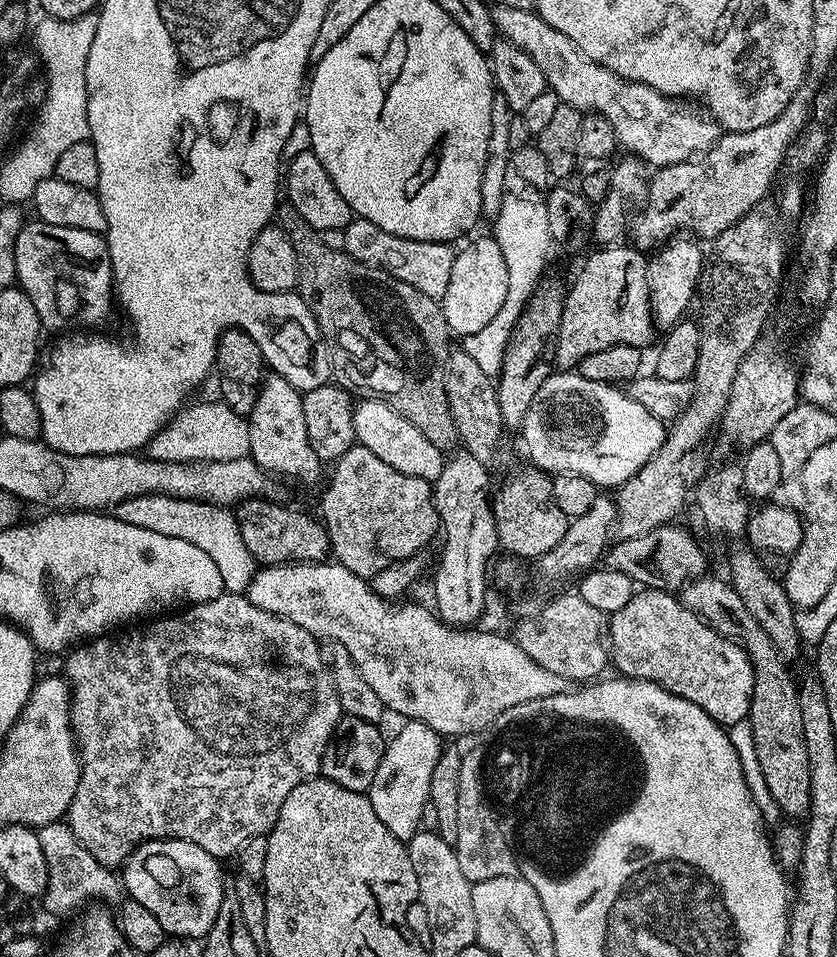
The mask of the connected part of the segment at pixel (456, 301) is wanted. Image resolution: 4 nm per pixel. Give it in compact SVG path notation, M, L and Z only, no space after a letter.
M484 236L464 249L461 247L454 258L450 282L442 301L449 333L456 335L457 332L457 337L463 338L490 323L490 318L502 310L502 302L506 302L506 282L506 258L502 258L502 250L495 238Z

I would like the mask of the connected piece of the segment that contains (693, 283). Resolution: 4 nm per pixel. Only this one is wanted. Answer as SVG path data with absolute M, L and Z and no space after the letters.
M677 234L671 240L659 245L647 257L648 297L652 307L652 319L657 329L667 330L679 324L685 319L687 312L684 311L691 304L693 307L700 283L700 271L703 270L706 259L705 249L700 249L695 242L697 243L691 235Z

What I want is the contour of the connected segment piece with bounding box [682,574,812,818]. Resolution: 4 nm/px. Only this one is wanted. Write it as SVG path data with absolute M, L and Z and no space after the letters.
M705 574L684 585L682 599L684 605L694 610L715 632L722 632L725 636L736 641L750 658L754 670L754 694L750 702L750 710L746 721L746 728L752 731L752 752L756 755L756 764L760 767L760 776L772 795L772 800L785 812L785 817L807 817L808 807L812 804L810 798L810 758L806 752L806 740L803 738L802 710L799 708L799 687L797 681L792 681L792 672L780 651L766 638L766 630L754 622L754 614L746 610L746 602L738 598L738 590L732 588L727 579L719 580L713 574Z

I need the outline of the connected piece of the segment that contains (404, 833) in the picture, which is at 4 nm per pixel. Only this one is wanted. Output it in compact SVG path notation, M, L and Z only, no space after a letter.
M408 720L396 732L396 737L389 739L384 746L382 763L374 774L374 782L370 782L366 793L370 806L374 806L374 814L394 838L408 841L418 830L420 823L419 809L428 802L427 790L430 786L430 774L434 770L434 762L438 762L442 751L442 737L430 726L417 720Z

